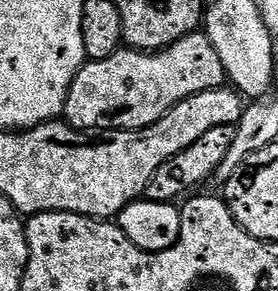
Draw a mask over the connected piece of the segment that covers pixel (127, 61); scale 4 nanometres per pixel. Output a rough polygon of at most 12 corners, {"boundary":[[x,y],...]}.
{"boundary":[[207,32],[88,61],[64,104],[75,129],[145,129],[219,89]]}

